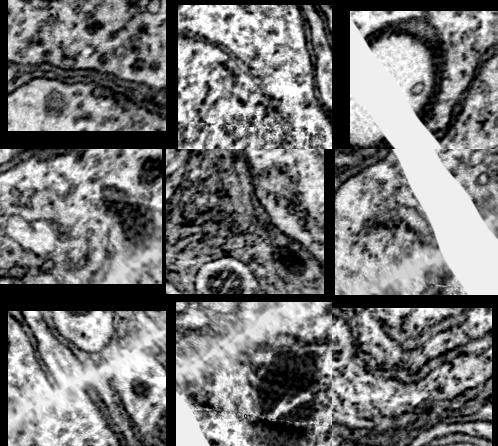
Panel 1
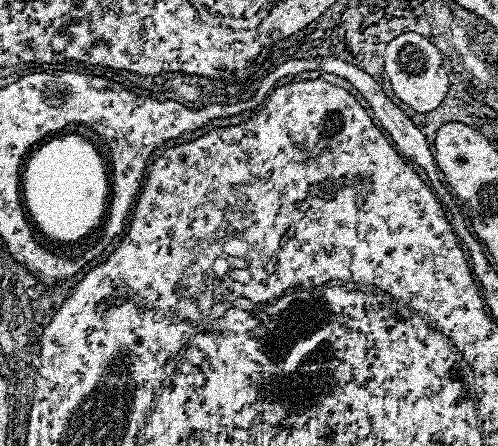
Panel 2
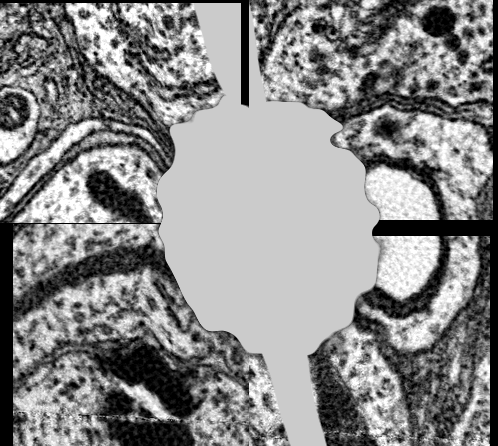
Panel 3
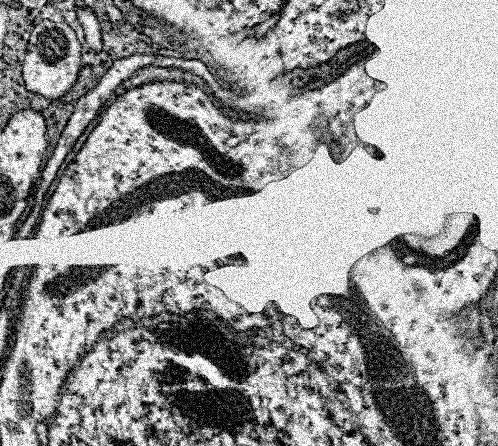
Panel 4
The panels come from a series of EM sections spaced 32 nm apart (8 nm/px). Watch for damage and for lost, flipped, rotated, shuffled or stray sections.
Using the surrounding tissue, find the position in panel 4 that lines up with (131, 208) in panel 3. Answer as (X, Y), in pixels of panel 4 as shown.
(189, 134)

